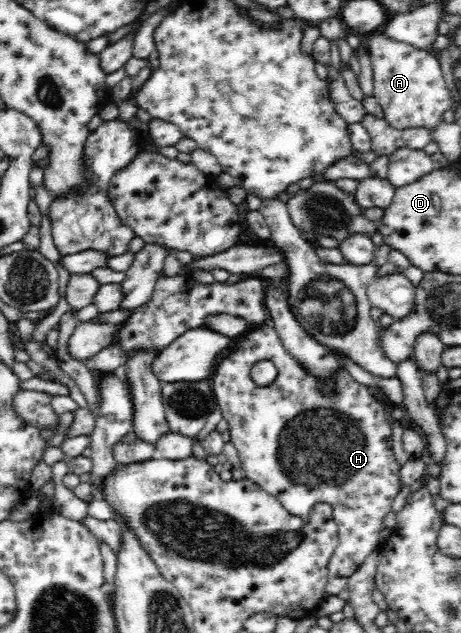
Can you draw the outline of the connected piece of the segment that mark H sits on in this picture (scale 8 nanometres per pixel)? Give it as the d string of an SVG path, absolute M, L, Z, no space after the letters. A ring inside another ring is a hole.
M271 322L255 328L234 351L223 356L210 383L217 406L228 422L231 442L238 450L243 475L274 495L291 515L305 517L318 503L330 505L340 538L327 568L334 577L352 575L382 543L380 531L385 528L384 517L392 511L394 498L402 488L401 466L392 452L392 427L384 403L373 397L371 389L354 380L345 369L331 376L329 383L335 389L332 394L326 396L326 392L320 392L324 384L310 376L284 349ZM262 360L272 361L278 368L277 379L266 387L256 385L251 377L252 367Z

